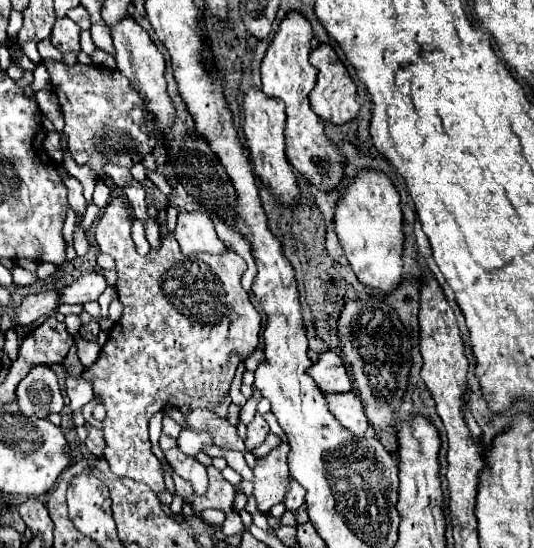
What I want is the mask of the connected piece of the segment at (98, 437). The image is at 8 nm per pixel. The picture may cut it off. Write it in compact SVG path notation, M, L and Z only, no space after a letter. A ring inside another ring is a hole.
M85 423L85 427L87 427L87 431L89 431L89 437L87 437L87 441L85 441L87 449L89 449L93 455L101 457L101 455L103 455L103 449L105 449L103 431L97 429L97 427L93 427L93 425L89 425L89 423Z

